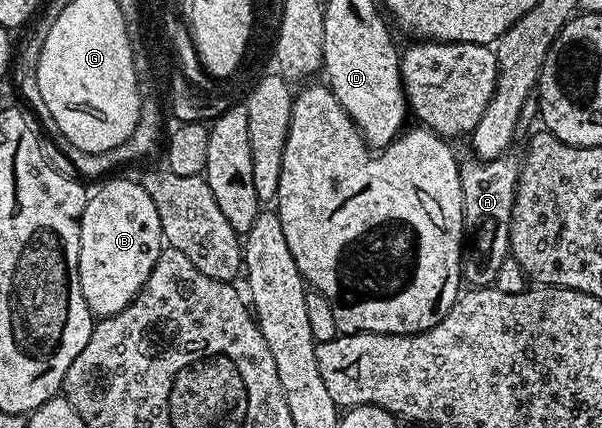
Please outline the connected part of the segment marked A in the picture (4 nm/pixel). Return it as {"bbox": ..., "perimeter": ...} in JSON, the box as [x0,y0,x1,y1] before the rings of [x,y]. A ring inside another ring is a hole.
{"bbox":[458,157,521,288],"perimeter":[[[468,157],[461,158],[458,163],[458,177],[462,181],[464,218],[460,274],[469,288],[493,286],[502,261],[510,258],[510,225],[521,164],[508,158],[482,160]]]}

